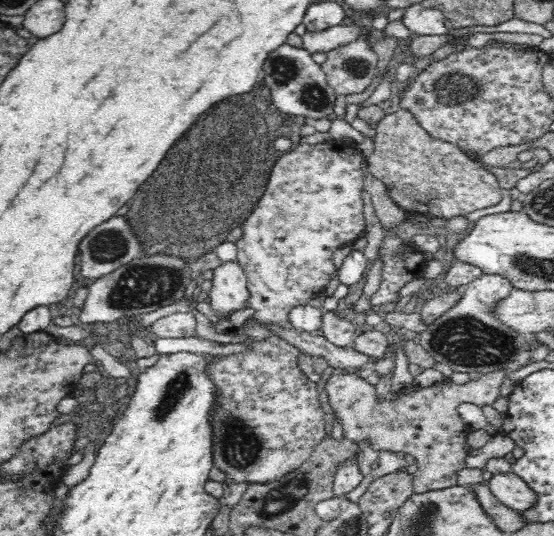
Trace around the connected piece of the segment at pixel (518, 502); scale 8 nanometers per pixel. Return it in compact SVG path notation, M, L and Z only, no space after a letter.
M510 472L493 474L487 481L492 494L508 508L517 511L531 509L535 505L536 494L522 478Z

